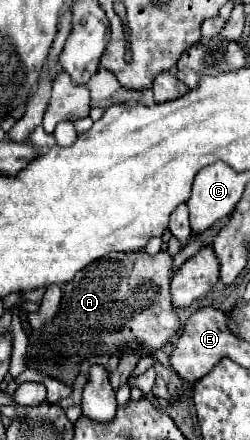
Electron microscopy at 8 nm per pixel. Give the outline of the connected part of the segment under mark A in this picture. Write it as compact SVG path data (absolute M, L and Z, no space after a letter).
M141 249L141 251L131 251L131 253L125 253L125 255L117 253L117 255L109 255L109 257L105 257L105 259L97 259L97 263L91 263L89 267L85 267L85 271L79 271L79 273L73 277L73 283L67 283L67 287L63 289L61 311L59 311L59 315L53 319L53 323L49 323L49 325L41 331L43 335L31 331L31 335L29 335L29 363L35 365L43 375L51 375L51 377L55 377L55 379L71 385L71 383L75 381L77 373L79 373L79 365L81 365L83 361L91 359L91 357L97 357L99 353L113 355L113 353L121 353L121 351L125 351L125 349L129 349L129 351L137 351L137 349L139 349L141 353L145 353L145 351L157 351L157 349L161 349L173 335L177 335L177 331L179 331L179 327L181 327L179 317L177 317L177 309L173 309L173 305L171 305L171 301L169 301L169 281L171 281L171 275L173 275L173 257L171 257L169 251L159 251L157 255L149 255L145 249Z

